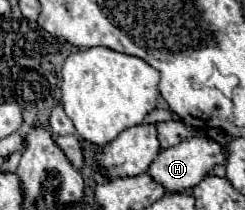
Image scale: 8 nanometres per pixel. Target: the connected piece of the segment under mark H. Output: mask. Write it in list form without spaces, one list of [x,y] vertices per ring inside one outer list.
[[[195,136],[195,138],[183,140],[181,144],[173,146],[173,148],[161,150],[159,156],[153,160],[153,164],[149,166],[147,174],[153,180],[157,180],[157,184],[161,184],[169,194],[177,194],[177,192],[189,190],[195,184],[199,184],[203,180],[203,176],[213,170],[215,164],[225,164],[225,154],[223,154],[221,144],[219,142],[213,142],[209,138]]]

